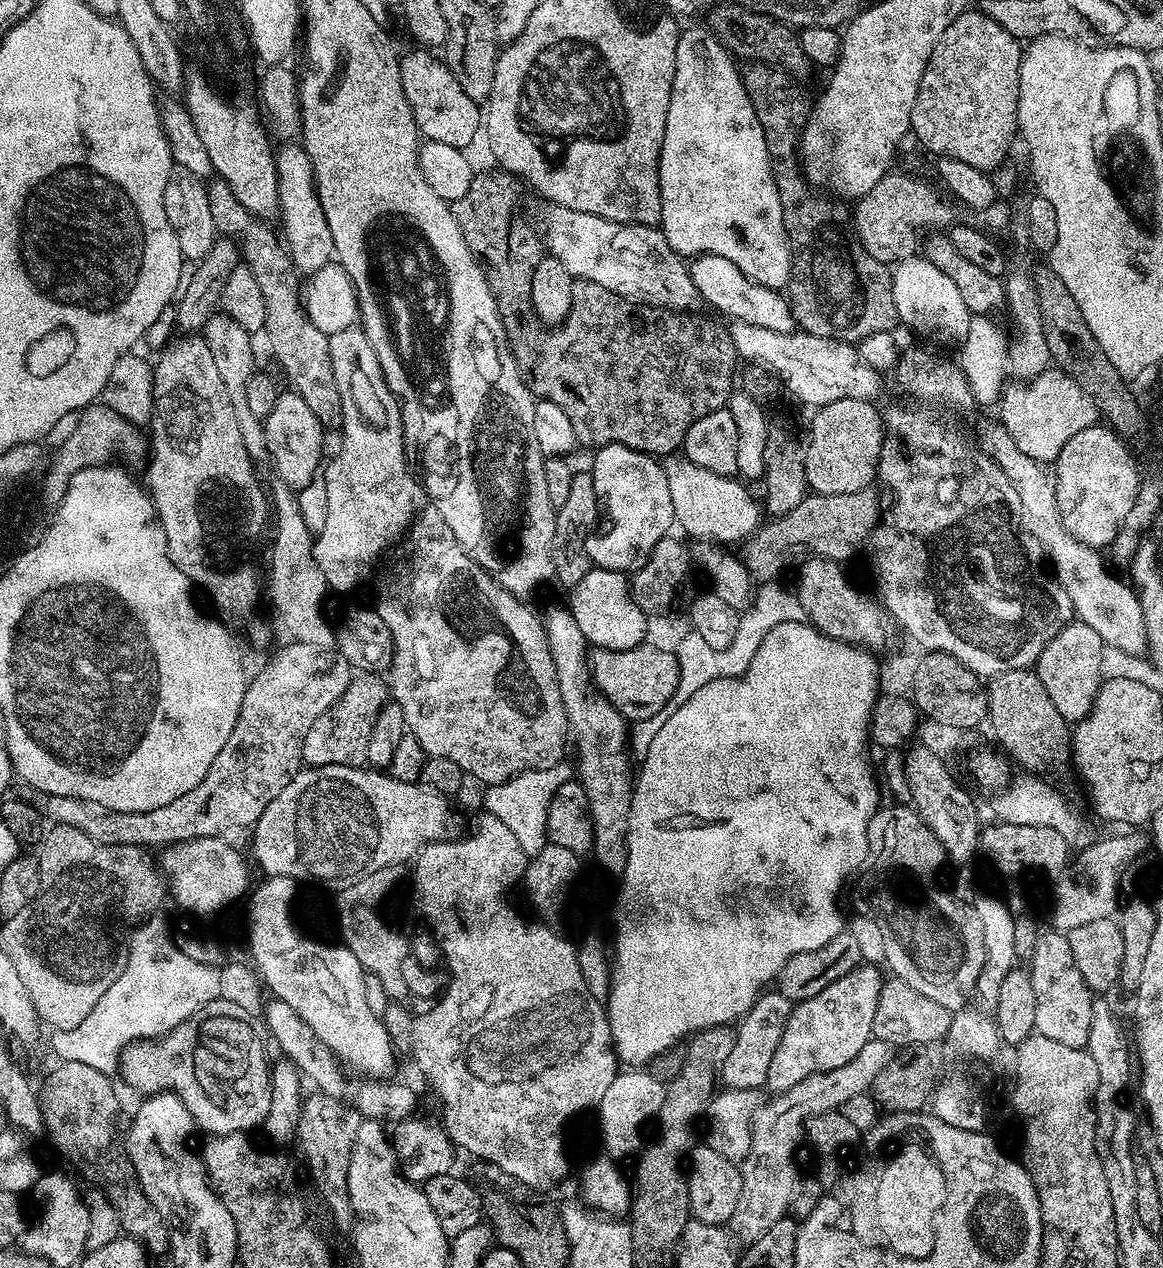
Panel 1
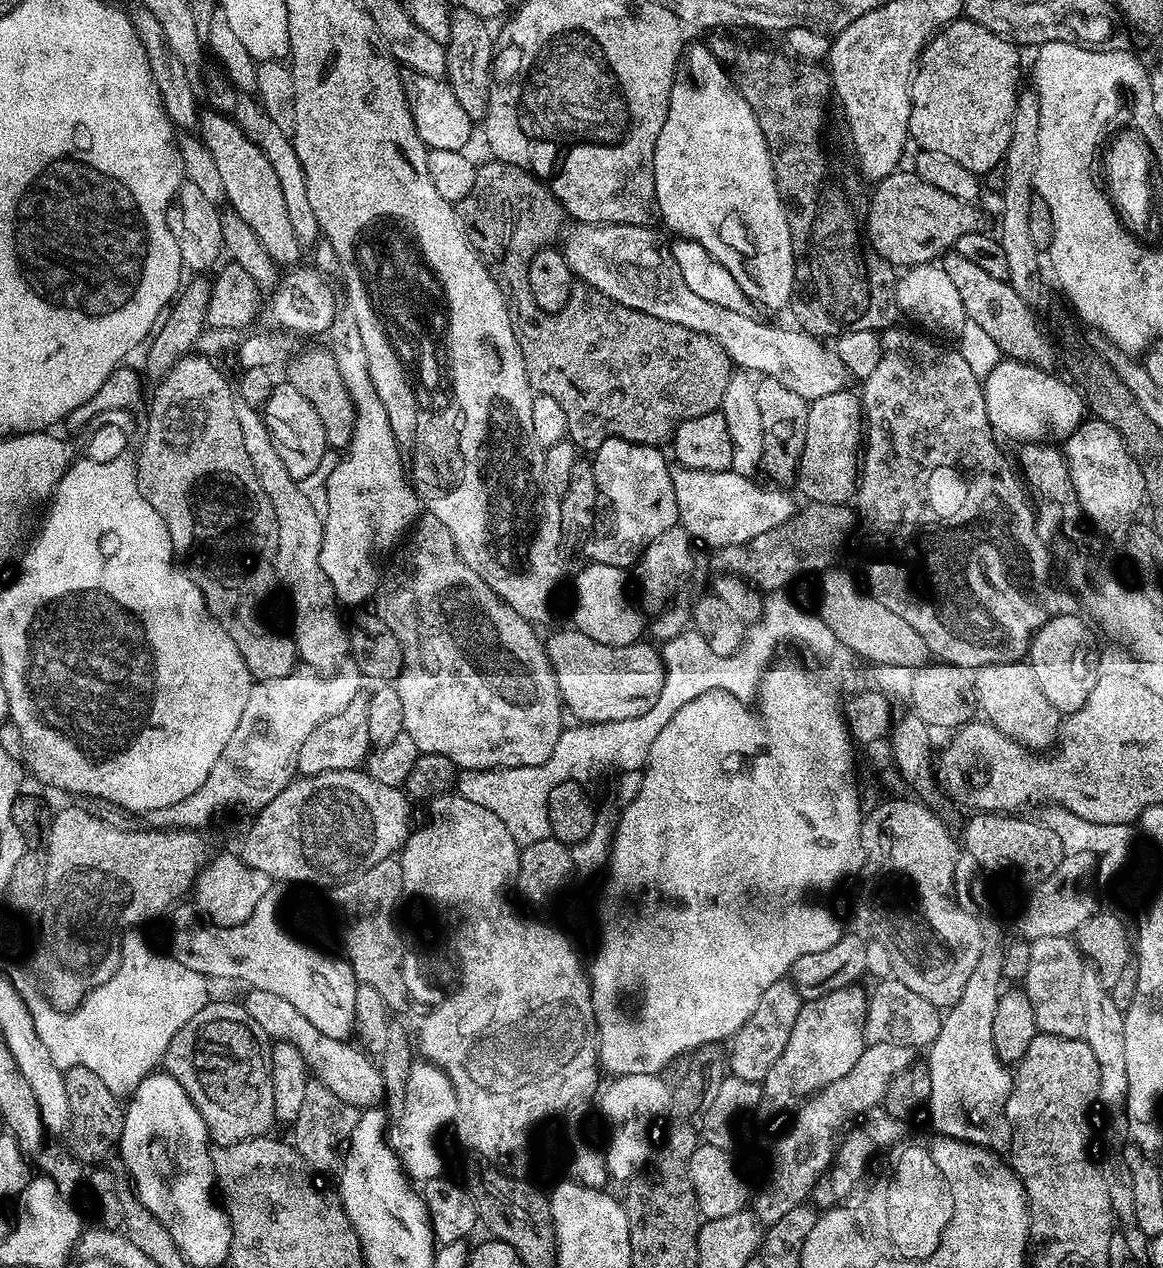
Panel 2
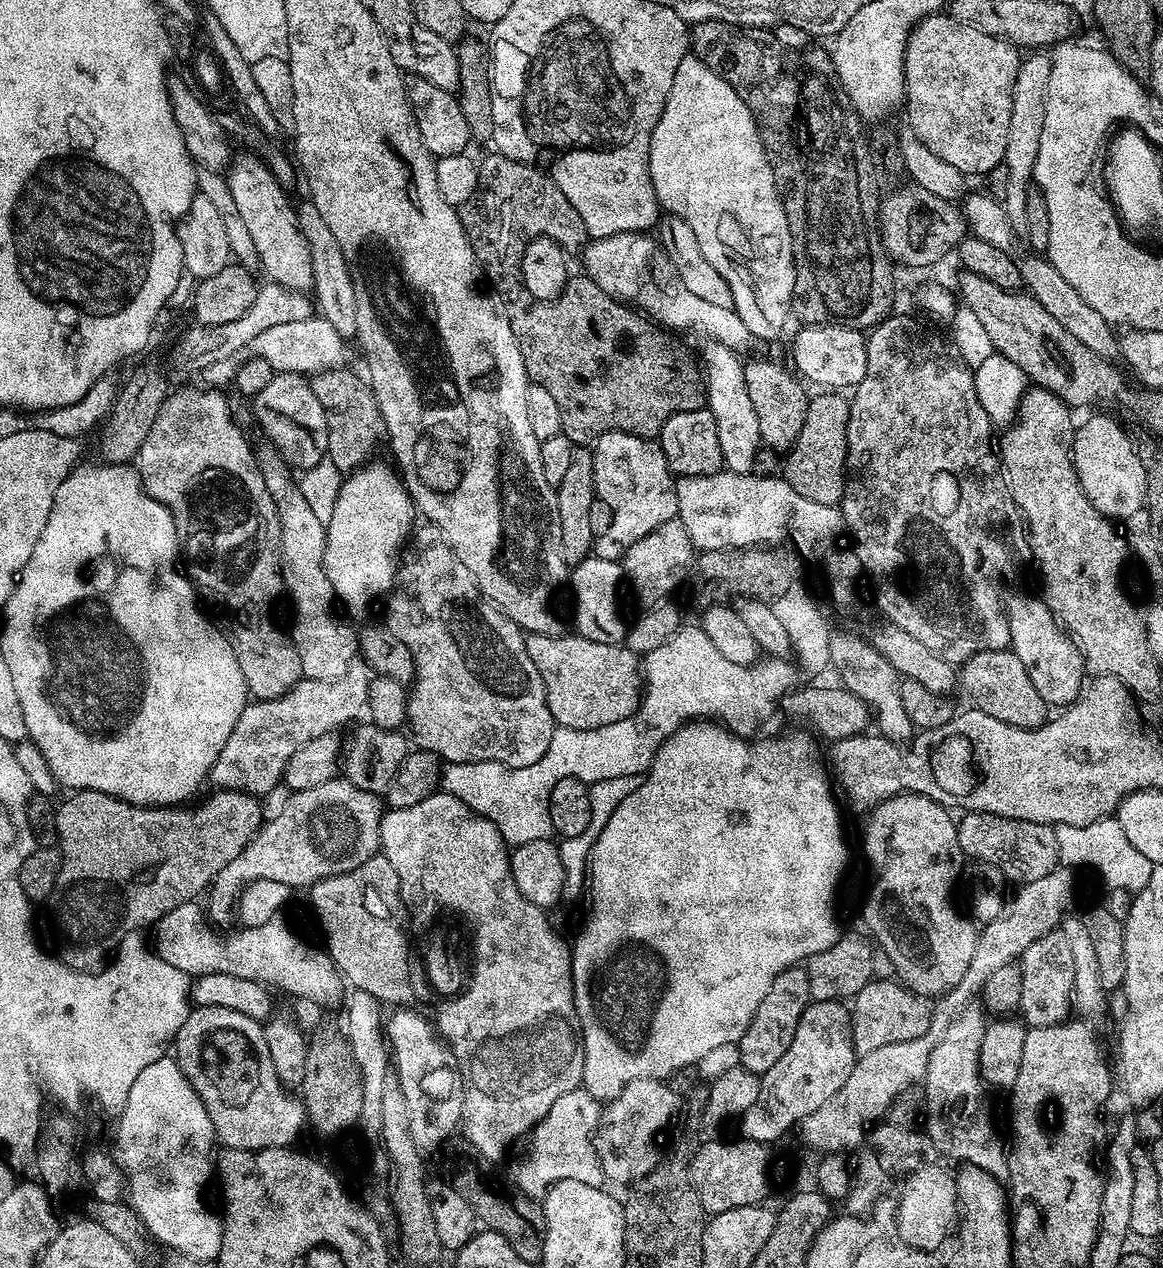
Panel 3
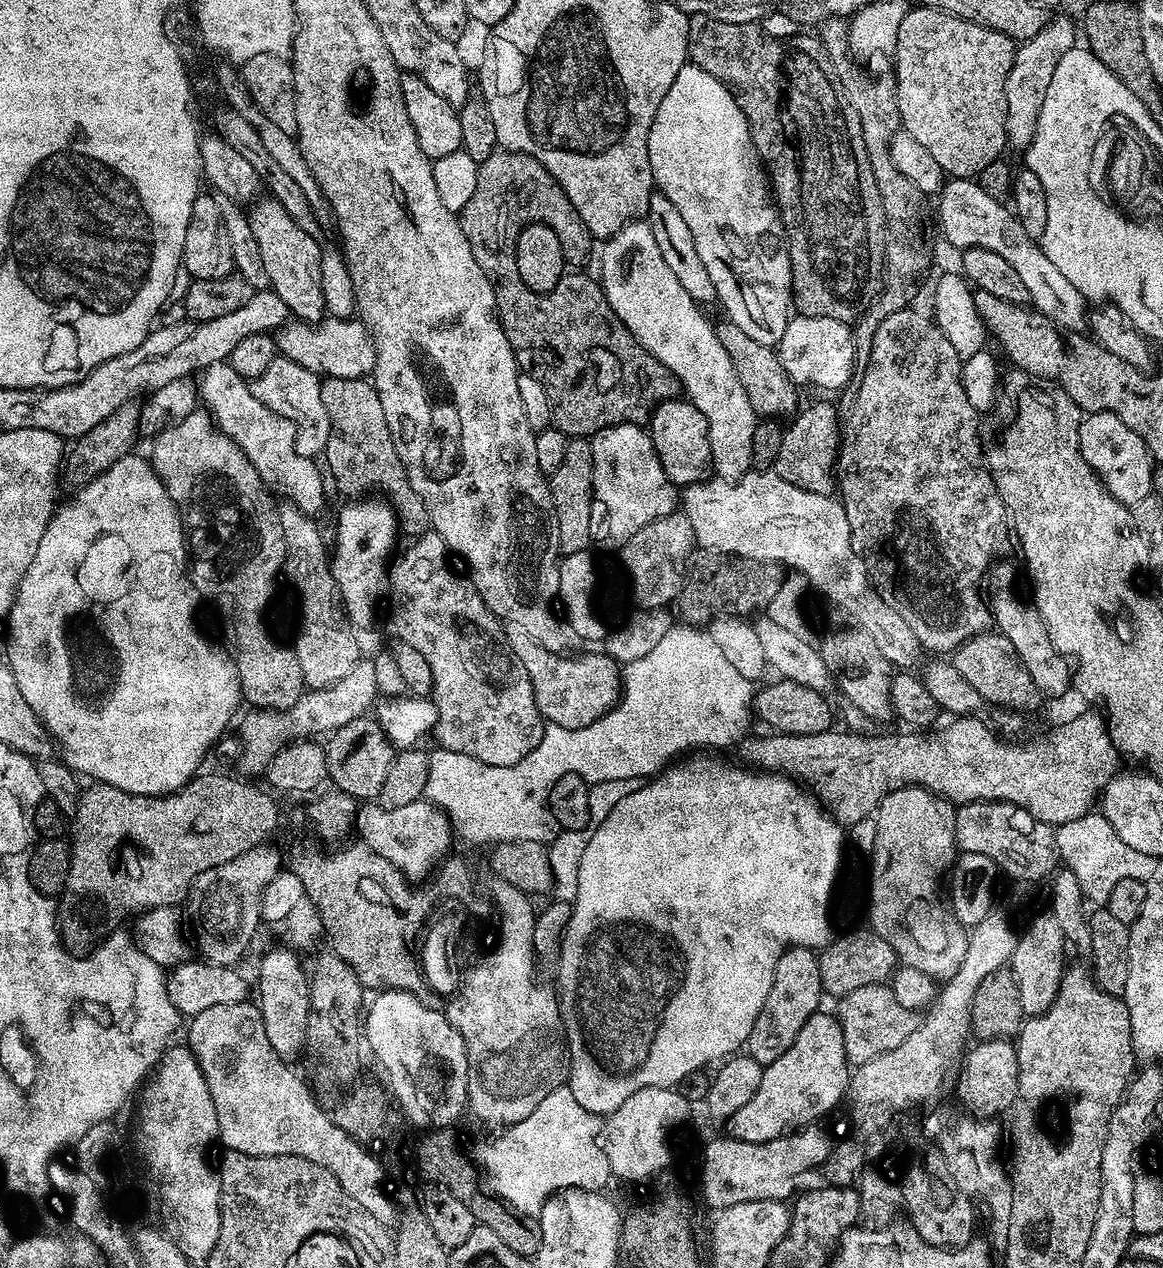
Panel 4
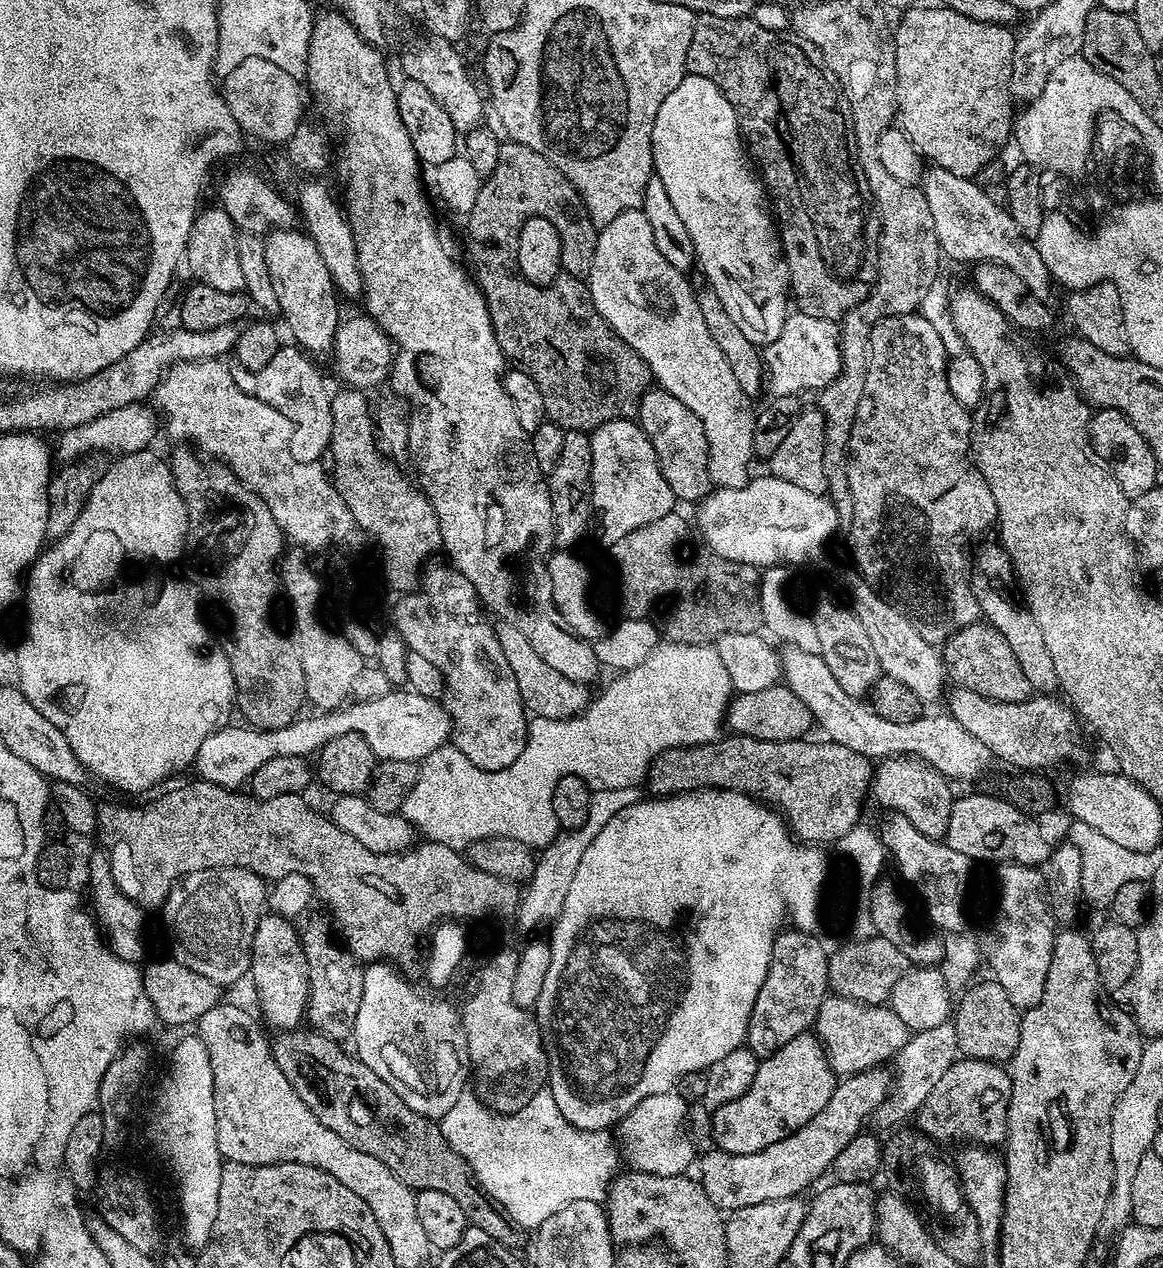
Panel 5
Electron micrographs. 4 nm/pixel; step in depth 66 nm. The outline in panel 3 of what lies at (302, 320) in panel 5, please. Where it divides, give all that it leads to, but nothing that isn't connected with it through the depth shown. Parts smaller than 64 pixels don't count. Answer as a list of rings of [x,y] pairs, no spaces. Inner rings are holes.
[[[237,155],[226,169],[226,179],[231,197],[238,206],[243,225],[247,227],[260,259],[260,267],[267,279],[295,292],[307,293],[314,282],[314,270],[310,266],[310,246],[302,238],[302,230],[296,221],[293,201],[288,201],[285,185],[279,184],[271,169],[259,155]]]

